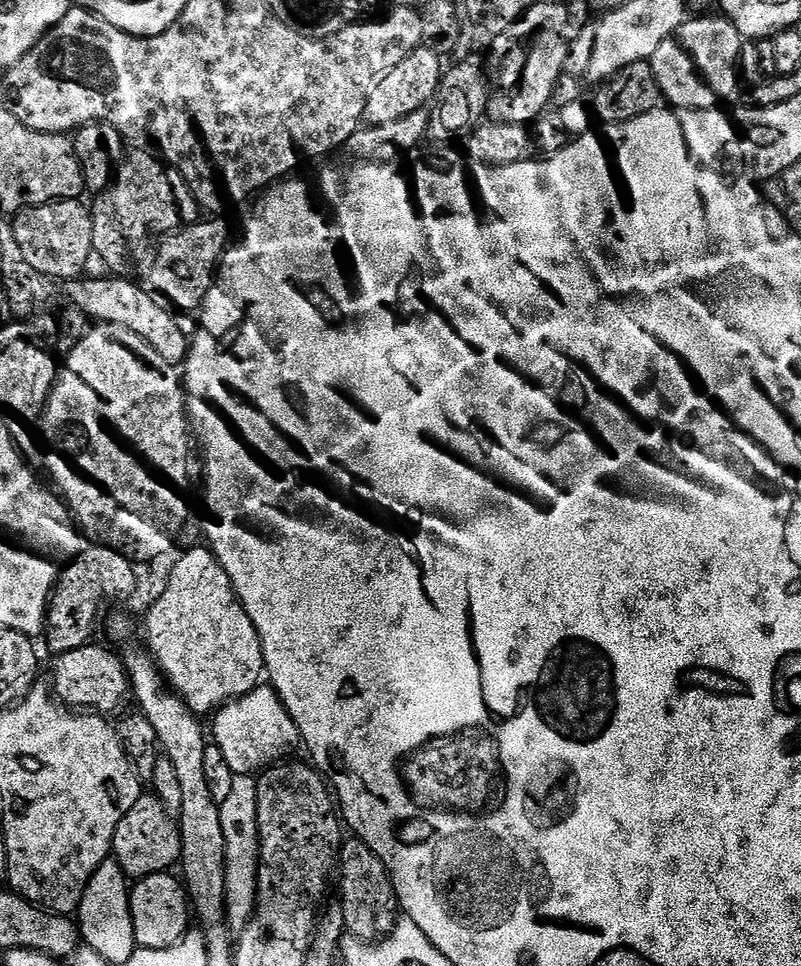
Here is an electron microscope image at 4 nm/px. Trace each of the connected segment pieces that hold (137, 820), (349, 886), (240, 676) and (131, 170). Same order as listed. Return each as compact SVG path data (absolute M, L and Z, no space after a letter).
M141 794L138 802L134 802L134 806L130 806L130 814L126 814L126 818L122 818L122 822L118 822L118 826L114 830L112 856L119 862L125 876L136 882L143 879L144 876L156 875L159 872L167 873L179 861L180 829L173 813L165 810L164 803L156 795Z
M359 838L345 839L338 853L338 884L340 880L340 900L338 907L344 915L344 926L349 937L361 941L383 940L392 933L398 919L396 888L392 884L392 873L388 867Z
M207 546L192 548L173 562L160 597L149 606L144 624L142 620L142 636L148 639L147 651L152 653L153 660L164 673L164 679L172 691L177 692L186 706L190 706L190 710L201 718L254 691L265 675L258 630L254 630L250 614L246 614L242 602L236 597L226 570L222 570L218 558Z
M151 147L125 151L112 183L91 201L90 211L94 222L92 251L109 268L112 274L123 273L128 264L128 243L140 240L151 232L167 234L185 223L198 205L188 183L173 170Z

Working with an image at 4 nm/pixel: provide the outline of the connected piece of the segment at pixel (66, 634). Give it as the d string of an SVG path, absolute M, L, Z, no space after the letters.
M85 547L75 559L63 565L52 587L52 596L48 599L48 618L44 622L42 640L48 643L53 657L93 643L92 635L96 628L98 632L98 621L101 619L100 607L107 600L124 600L136 592L137 565L133 561L112 548L88 547L92 548Z

